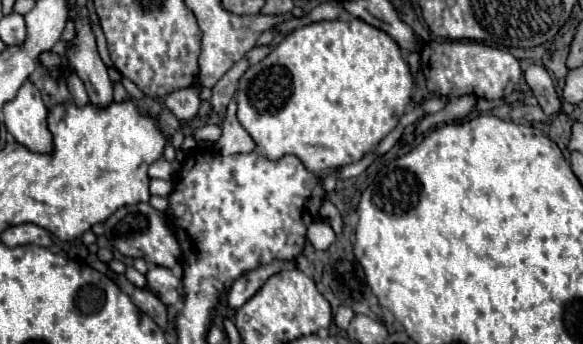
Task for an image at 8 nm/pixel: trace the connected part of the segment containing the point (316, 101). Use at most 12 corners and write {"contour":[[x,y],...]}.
{"contour":[[362,19],[288,33],[238,81],[266,159],[360,161],[414,79]]}

